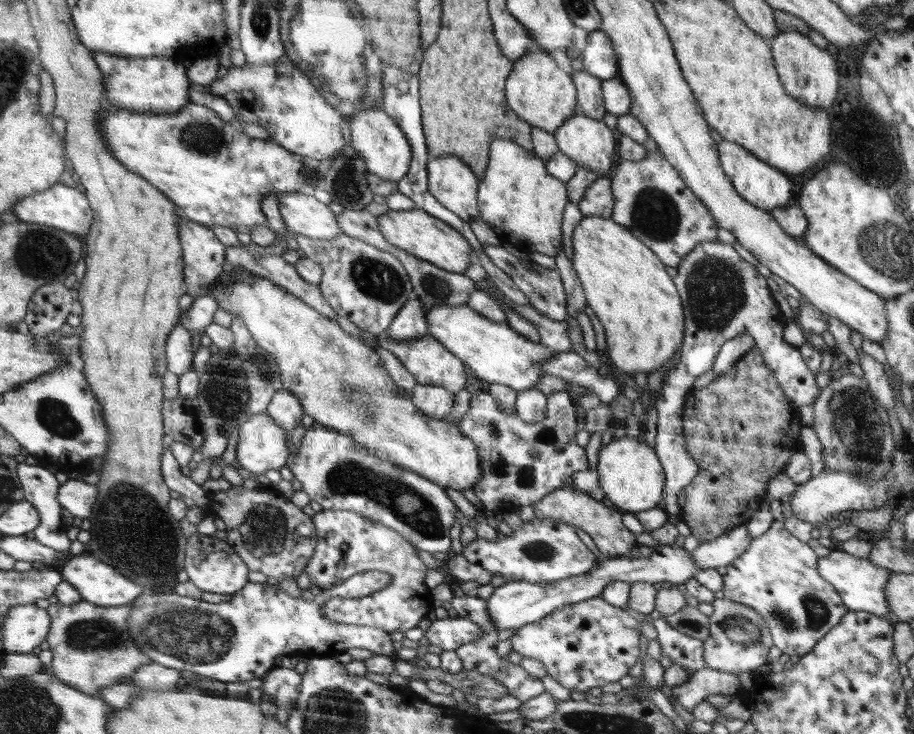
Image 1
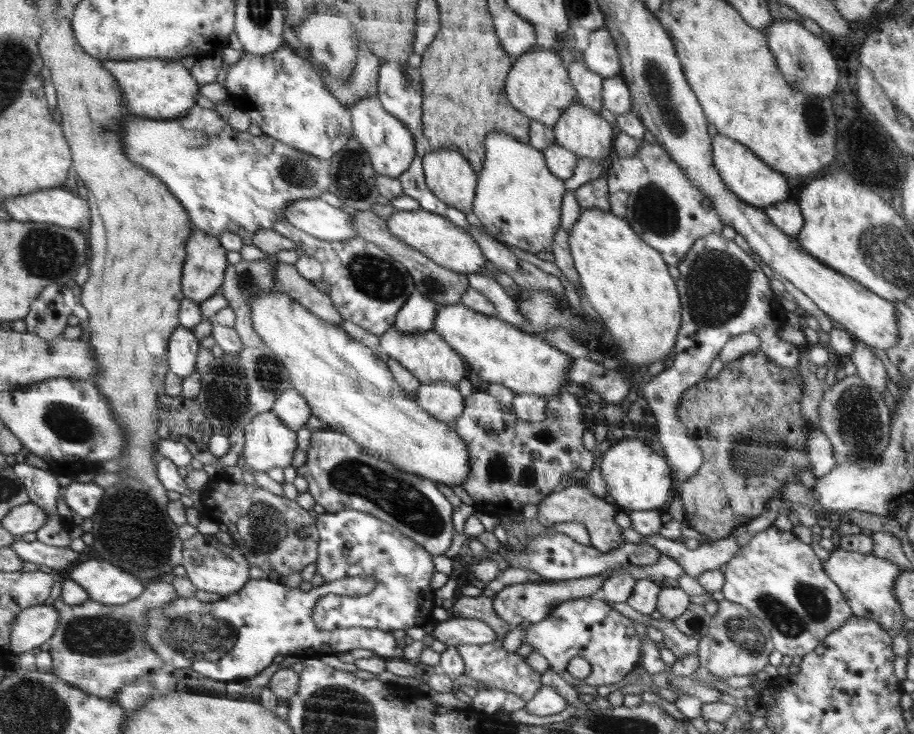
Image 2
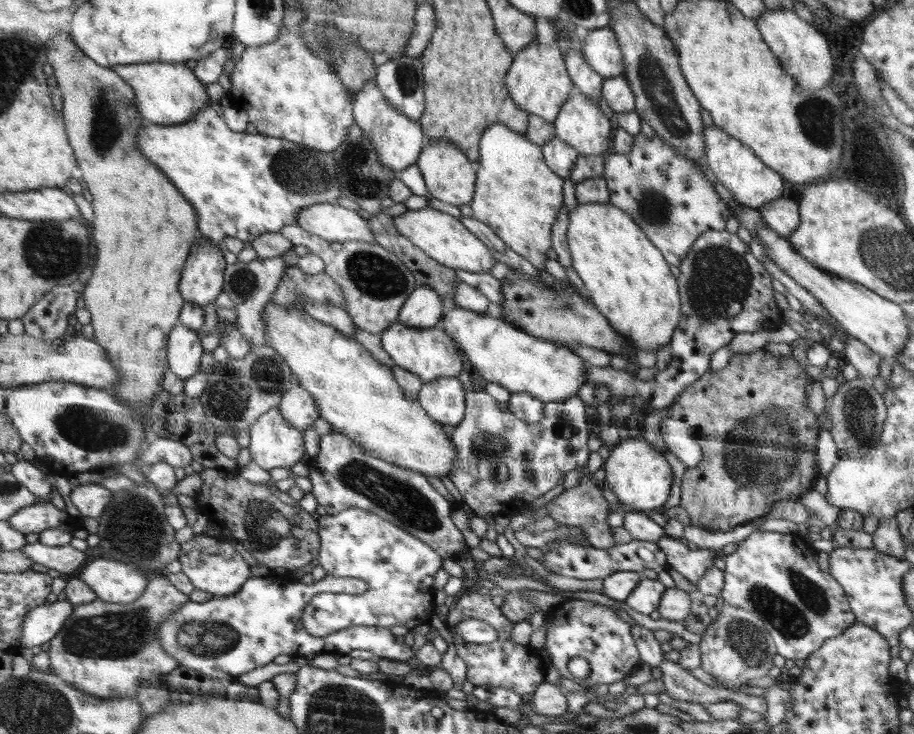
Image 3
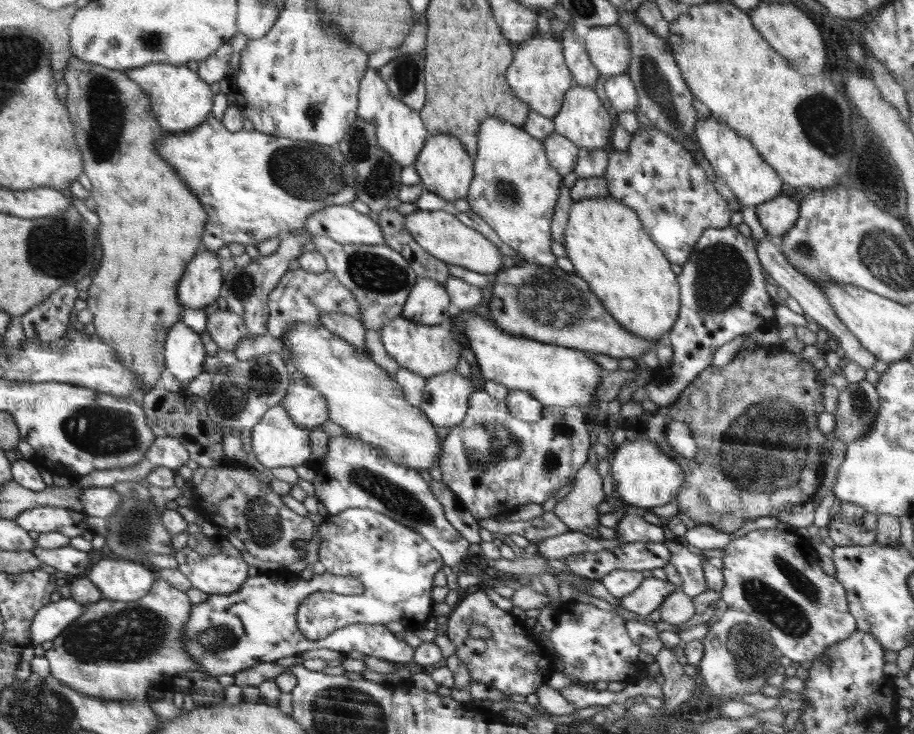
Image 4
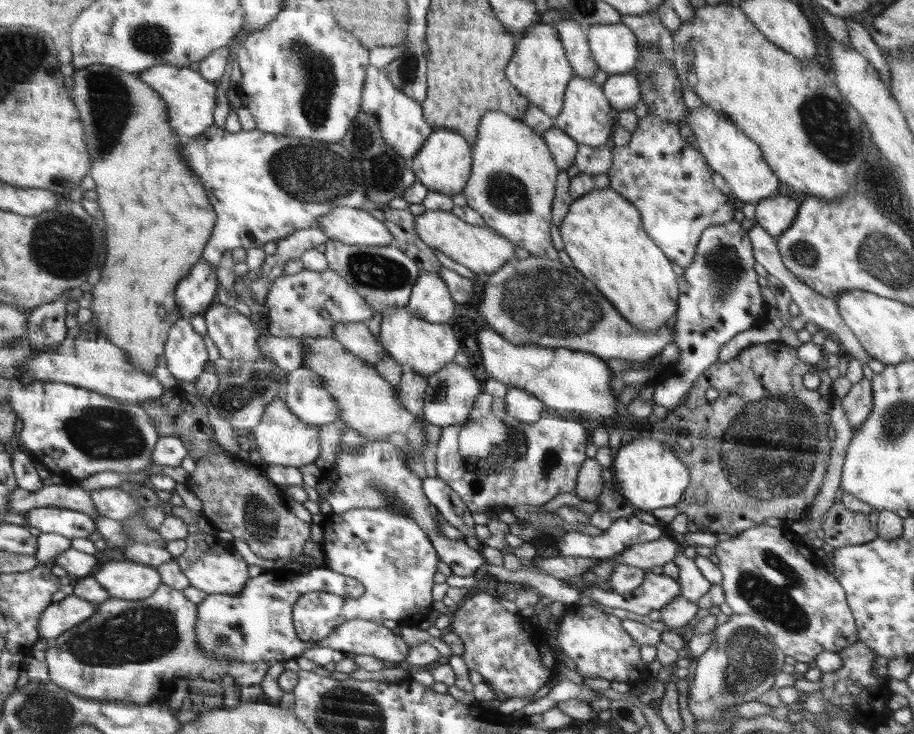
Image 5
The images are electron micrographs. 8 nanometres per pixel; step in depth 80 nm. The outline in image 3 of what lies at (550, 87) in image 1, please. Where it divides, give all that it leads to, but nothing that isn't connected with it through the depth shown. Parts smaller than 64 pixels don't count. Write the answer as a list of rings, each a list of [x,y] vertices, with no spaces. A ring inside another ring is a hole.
[[[534,42],[526,49],[516,54],[516,66],[512,67],[512,74],[507,74],[506,85],[508,90],[512,90],[512,99],[516,106],[522,107],[529,114],[535,114],[543,118],[546,122],[554,122],[559,116],[560,109],[563,108],[568,97],[571,96],[574,86],[572,80],[566,74],[564,59],[560,48],[554,45]]]

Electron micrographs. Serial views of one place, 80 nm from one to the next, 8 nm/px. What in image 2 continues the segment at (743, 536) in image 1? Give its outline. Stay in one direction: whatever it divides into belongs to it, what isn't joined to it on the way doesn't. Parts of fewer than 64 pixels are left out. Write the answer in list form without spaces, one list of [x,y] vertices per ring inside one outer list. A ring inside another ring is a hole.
[[[632,529],[622,530],[622,536],[626,543],[645,542],[661,553],[671,556],[679,565],[682,565],[686,576],[695,579],[707,570],[724,566],[742,547],[738,537],[730,535],[716,539],[713,543],[702,543],[694,550],[688,549],[684,543],[676,539],[659,535],[644,537],[636,534]]]

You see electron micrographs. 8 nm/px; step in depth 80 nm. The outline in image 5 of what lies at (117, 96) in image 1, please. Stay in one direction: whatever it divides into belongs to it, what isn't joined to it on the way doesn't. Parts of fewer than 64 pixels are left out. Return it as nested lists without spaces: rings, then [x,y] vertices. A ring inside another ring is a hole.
[[[156,65],[139,72],[138,75],[164,99],[164,102],[167,102],[171,129],[182,139],[192,139],[202,134],[212,124],[212,114],[216,106],[216,86],[208,82],[199,72],[190,67]]]

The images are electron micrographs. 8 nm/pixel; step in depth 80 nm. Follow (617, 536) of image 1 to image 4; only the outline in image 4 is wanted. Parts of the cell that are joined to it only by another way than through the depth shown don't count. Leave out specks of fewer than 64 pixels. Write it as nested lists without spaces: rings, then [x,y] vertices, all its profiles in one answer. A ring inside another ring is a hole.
[[[590,461],[583,465],[573,482],[571,491],[556,503],[553,513],[560,518],[569,530],[582,532],[592,538],[601,538],[598,533],[601,514],[598,513],[596,508],[598,508],[598,504],[602,504],[606,500],[606,496],[602,491],[602,477],[596,471],[596,466],[596,463],[591,463]]]

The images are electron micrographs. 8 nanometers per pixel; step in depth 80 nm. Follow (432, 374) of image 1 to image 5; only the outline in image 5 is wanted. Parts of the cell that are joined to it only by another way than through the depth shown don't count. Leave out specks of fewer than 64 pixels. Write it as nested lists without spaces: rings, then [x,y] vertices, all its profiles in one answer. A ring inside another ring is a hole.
[[[408,308],[384,309],[382,311],[379,341],[385,350],[401,365],[411,366],[424,377],[439,372],[454,360],[458,352],[458,340],[444,324],[430,324],[416,318]]]

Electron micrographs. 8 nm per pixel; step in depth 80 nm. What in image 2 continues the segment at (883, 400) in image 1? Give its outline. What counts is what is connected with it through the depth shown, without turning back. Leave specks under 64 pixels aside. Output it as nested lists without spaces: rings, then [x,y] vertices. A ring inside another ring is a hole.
[[[856,342],[849,358],[856,365],[859,378],[881,396],[887,389],[887,373],[880,357],[875,355],[864,343]]]

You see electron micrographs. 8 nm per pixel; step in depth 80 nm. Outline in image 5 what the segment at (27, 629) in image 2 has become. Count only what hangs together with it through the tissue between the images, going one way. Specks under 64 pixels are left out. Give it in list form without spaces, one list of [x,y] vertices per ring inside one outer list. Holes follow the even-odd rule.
[[[62,595],[55,603],[48,605],[39,618],[39,638],[53,640],[68,629],[91,618],[98,610],[98,603],[79,596]]]

